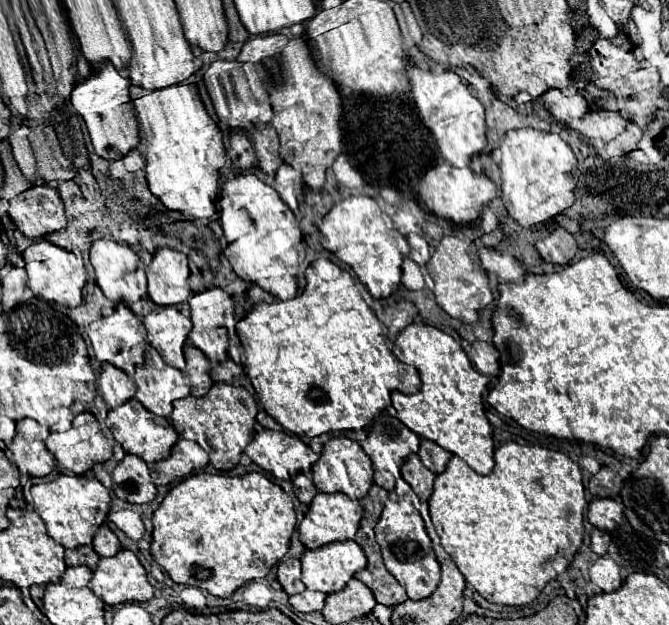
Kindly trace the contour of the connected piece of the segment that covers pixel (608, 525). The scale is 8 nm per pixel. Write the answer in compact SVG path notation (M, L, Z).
M594 498L588 506L588 522L610 532L624 522L624 506L612 498Z

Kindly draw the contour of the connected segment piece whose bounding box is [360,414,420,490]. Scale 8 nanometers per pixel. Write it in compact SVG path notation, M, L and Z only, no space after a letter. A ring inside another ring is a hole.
M380 416L374 420L368 436L360 442L374 466L374 482L386 490L394 488L404 460L418 452L420 436L408 430L394 416Z

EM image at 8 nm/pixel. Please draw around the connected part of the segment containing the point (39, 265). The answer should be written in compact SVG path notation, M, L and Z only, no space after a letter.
M38 240L22 252L22 258L26 262L28 286L36 296L48 302L56 302L60 306L68 306L68 308L80 306L82 288L86 284L86 270L84 270L82 260L78 260L70 250L54 246L48 240Z

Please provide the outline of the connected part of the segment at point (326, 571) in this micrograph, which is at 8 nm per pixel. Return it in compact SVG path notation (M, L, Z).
M338 540L316 550L304 550L300 562L304 586L324 594L342 590L356 572L366 568L366 556L354 540Z

